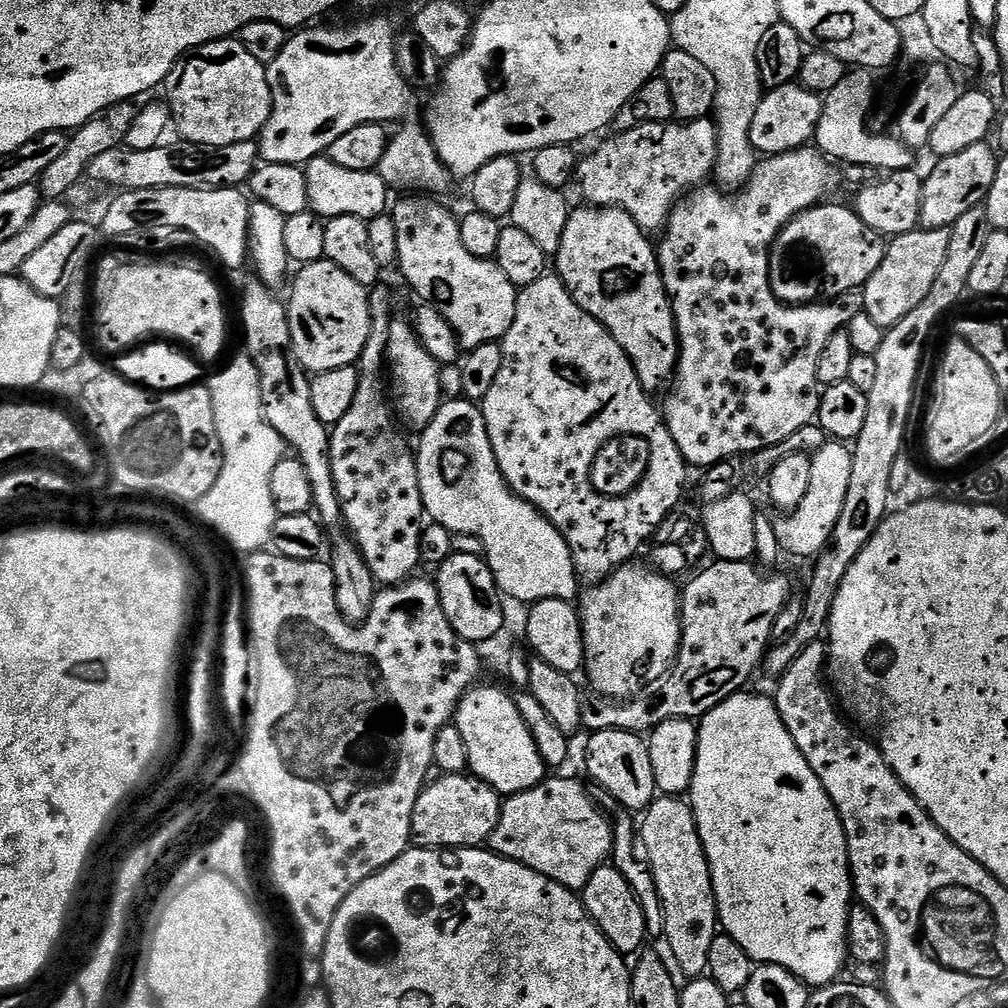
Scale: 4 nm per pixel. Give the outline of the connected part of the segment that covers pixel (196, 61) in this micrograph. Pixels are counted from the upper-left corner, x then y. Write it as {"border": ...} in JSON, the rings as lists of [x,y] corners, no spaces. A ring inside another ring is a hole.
{"border":[[[225,38],[222,40],[212,40],[209,44],[203,44],[200,48],[194,48],[187,56],[177,60],[176,64],[170,70],[167,80],[162,85],[163,91],[168,91],[166,103],[168,109],[172,112],[172,122],[175,131],[180,131],[181,141],[187,142],[189,145],[201,144],[202,146],[234,146],[234,142],[246,142],[247,140],[256,140],[260,135],[260,131],[266,126],[266,122],[272,113],[272,81],[268,78],[268,70],[265,64],[258,62],[258,58],[254,58],[246,50],[246,46],[242,46],[242,42],[238,38]]]}

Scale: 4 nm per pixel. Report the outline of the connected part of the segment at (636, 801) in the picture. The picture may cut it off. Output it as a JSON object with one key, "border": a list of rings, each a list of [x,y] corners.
{"border":[[[607,728],[601,732],[592,732],[589,737],[588,772],[596,779],[595,783],[608,791],[621,809],[643,813],[658,796],[647,739],[624,728]]]}

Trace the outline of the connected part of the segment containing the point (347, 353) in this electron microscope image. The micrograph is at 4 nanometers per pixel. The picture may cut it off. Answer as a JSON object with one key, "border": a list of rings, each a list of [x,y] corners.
{"border":[[[326,259],[305,264],[297,272],[296,281],[295,276],[291,281],[292,297],[286,300],[296,363],[308,374],[353,367],[370,338],[369,289]]]}

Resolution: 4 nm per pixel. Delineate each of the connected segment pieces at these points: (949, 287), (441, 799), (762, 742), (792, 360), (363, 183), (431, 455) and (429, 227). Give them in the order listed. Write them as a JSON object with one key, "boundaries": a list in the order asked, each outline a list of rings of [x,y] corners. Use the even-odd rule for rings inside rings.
{"boundaries":[[[[984,206],[962,214],[958,222],[951,224],[950,246],[946,246],[946,258],[942,262],[942,270],[938,270],[938,278],[934,278],[930,294],[926,294],[924,301],[914,306],[902,322],[885,331],[882,346],[875,355],[878,375],[874,390],[868,392],[866,426],[862,426],[862,434],[858,434],[851,449],[850,487],[846,489],[846,502],[842,502],[842,514],[838,516],[827,548],[815,557],[812,582],[808,586],[808,594],[802,598],[804,613],[798,622],[798,630],[773,643],[762,661],[763,671],[768,671],[773,678],[783,676],[794,658],[802,654],[804,647],[817,643],[825,635],[828,615],[834,606],[838,586],[842,578],[846,578],[846,570],[850,570],[866,542],[870,542],[884,517],[889,515],[888,499],[894,496],[890,490],[890,470],[894,470],[894,462],[905,451],[904,431],[908,428],[908,415],[912,412],[912,391],[916,388],[916,375],[920,372],[920,355],[928,344],[932,324],[938,323],[943,312],[950,311],[966,296],[974,261],[980,257],[989,231],[988,210]]],[[[471,774],[441,775],[436,779],[440,780],[433,779],[416,799],[412,819],[413,841],[421,848],[437,850],[475,848],[483,845],[498,826],[502,803],[500,793]]],[[[749,690],[735,692],[728,700],[723,700],[714,710],[699,717],[698,731],[696,733],[696,765],[692,775],[690,789],[690,803],[692,813],[696,819],[696,829],[704,847],[704,853],[710,866],[712,883],[716,886],[716,915],[721,929],[757,965],[773,964],[790,970],[803,984],[813,989],[823,988],[841,979],[840,971],[844,963],[849,963],[848,955],[848,910],[854,903],[854,889],[852,886],[852,871],[848,865],[848,843],[840,816],[832,804],[832,799],[826,794],[818,774],[810,770],[810,762],[798,750],[794,738],[790,738],[790,730],[782,722],[776,709],[775,699],[764,696],[755,696]]],[[[812,146],[798,148],[795,152],[783,152],[777,156],[764,156],[763,159],[757,163],[756,168],[752,172],[752,176],[748,180],[748,183],[740,188],[740,190],[735,194],[723,192],[716,186],[711,186],[711,188],[708,188],[709,186],[693,188],[687,196],[677,199],[676,205],[672,208],[672,213],[668,216],[668,222],[664,225],[662,235],[659,237],[659,239],[661,238],[660,244],[658,240],[658,259],[660,262],[660,277],[664,280],[664,288],[668,291],[668,295],[672,301],[672,313],[676,319],[676,336],[680,339],[680,351],[676,361],[674,379],[671,381],[670,387],[667,389],[667,392],[669,391],[668,397],[665,398],[664,404],[662,403],[662,415],[664,418],[664,425],[668,428],[670,438],[676,443],[678,450],[682,450],[682,458],[690,466],[696,467],[697,464],[697,466],[700,467],[700,470],[707,470],[715,464],[720,464],[724,461],[731,461],[733,458],[741,458],[740,456],[746,455],[747,452],[760,452],[763,448],[772,448],[775,444],[784,444],[791,438],[791,436],[798,435],[808,423],[813,423],[813,421],[816,420],[816,412],[820,408],[820,398],[822,395],[822,385],[820,383],[820,379],[818,378],[818,358],[822,358],[822,350],[826,350],[826,342],[830,342],[830,338],[834,338],[834,334],[836,332],[847,329],[848,323],[850,323],[852,317],[855,316],[858,311],[858,304],[857,301],[855,304],[855,302],[852,301],[852,298],[836,298],[831,302],[824,302],[828,304],[811,304],[811,302],[805,302],[795,306],[785,304],[784,301],[779,300],[775,292],[772,290],[772,283],[768,277],[768,252],[772,248],[772,243],[774,243],[778,238],[780,231],[783,230],[795,216],[802,214],[808,208],[815,208],[817,204],[827,201],[829,197],[831,197],[828,195],[830,195],[831,192],[834,191],[840,184],[840,176],[836,173],[835,167],[837,168],[837,165],[833,163],[829,157],[825,156],[823,152]]],[[[324,154],[308,161],[303,165],[303,169],[306,174],[308,207],[325,221],[339,216],[353,216],[369,221],[376,216],[385,215],[390,204],[390,199],[388,200],[390,189],[388,183],[380,177],[379,171],[346,170]]],[[[445,399],[434,418],[419,433],[420,449],[417,447],[414,455],[425,513],[449,532],[473,536],[484,547],[482,555],[488,561],[501,593],[518,598],[529,606],[539,600],[575,601],[578,596],[578,573],[570,546],[533,504],[516,495],[504,481],[502,470],[494,458],[494,446],[490,446],[483,411],[471,400],[455,399]]],[[[408,194],[400,201],[393,203],[390,215],[394,222],[394,230],[400,235],[400,259],[398,269],[404,276],[408,276],[408,284],[421,297],[425,304],[433,304],[440,310],[442,318],[450,322],[458,339],[462,341],[465,349],[471,350],[489,342],[500,342],[505,332],[512,325],[514,311],[514,288],[499,275],[495,267],[490,266],[484,258],[473,258],[462,246],[462,238],[458,234],[458,224],[455,219],[448,220],[452,212],[443,208],[441,201],[429,198],[424,194]]]]}

